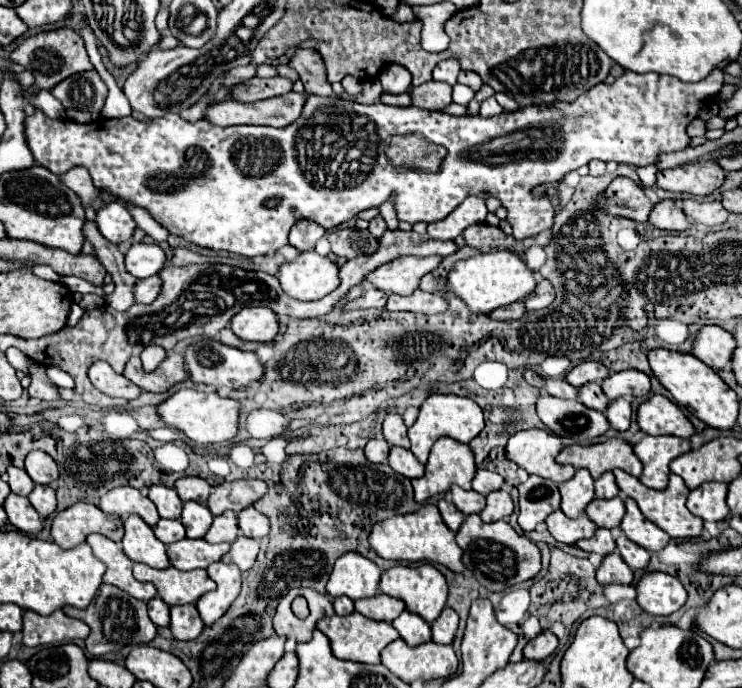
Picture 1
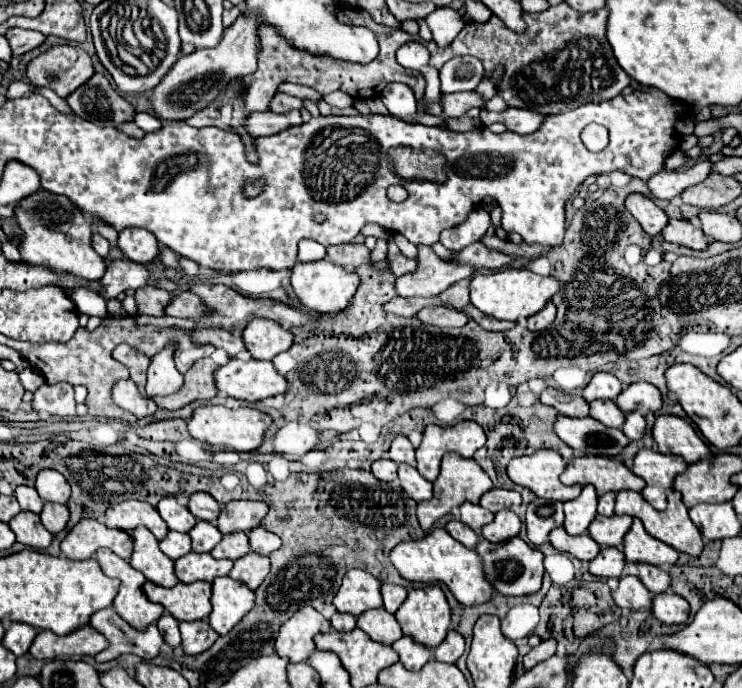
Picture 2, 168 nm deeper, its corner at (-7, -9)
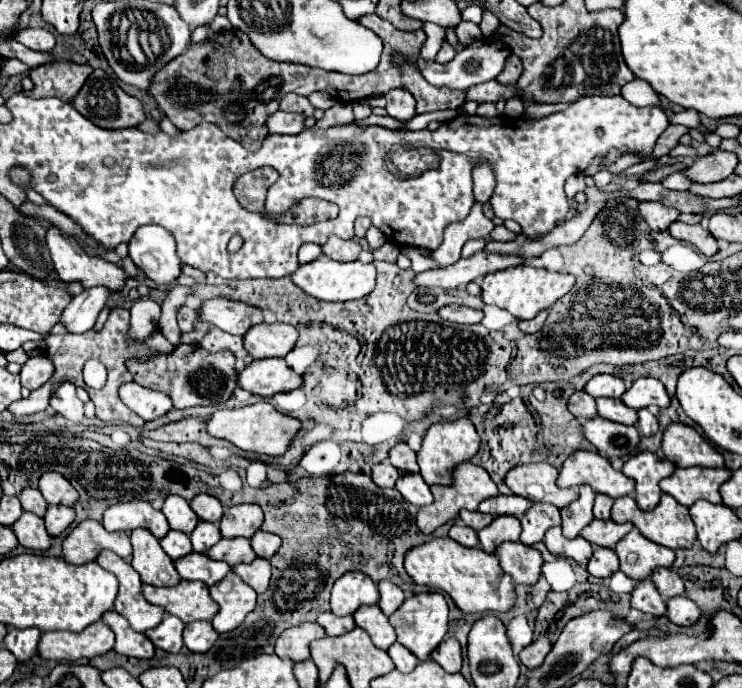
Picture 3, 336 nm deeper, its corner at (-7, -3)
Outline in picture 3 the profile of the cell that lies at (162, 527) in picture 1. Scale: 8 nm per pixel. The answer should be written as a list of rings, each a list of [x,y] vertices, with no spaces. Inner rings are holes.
[[[171,529],[159,543],[161,543],[163,551],[165,551],[173,561],[177,561],[177,559],[181,559],[181,557],[185,557],[187,553],[193,551],[189,537],[187,537],[185,533],[177,533],[177,531],[173,531],[173,529]]]

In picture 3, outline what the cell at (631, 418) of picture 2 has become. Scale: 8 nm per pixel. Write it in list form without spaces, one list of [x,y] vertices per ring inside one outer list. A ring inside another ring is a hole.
[[[641,409],[639,411],[639,429],[645,437],[651,437],[659,431],[659,421],[655,415],[649,413],[649,409]]]

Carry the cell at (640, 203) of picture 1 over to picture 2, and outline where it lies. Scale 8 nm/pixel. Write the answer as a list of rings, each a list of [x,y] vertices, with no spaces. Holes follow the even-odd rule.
[[[629,193],[625,199],[625,207],[641,223],[643,231],[649,235],[659,235],[669,221],[665,211],[659,209],[649,197],[641,193]]]

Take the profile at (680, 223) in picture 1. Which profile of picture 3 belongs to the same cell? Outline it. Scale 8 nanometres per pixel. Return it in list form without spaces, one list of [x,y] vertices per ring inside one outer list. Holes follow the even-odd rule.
[[[675,221],[675,223],[669,227],[669,231],[671,231],[671,235],[673,235],[675,239],[687,241],[687,243],[695,245],[695,247],[697,247],[703,255],[707,255],[707,257],[713,257],[713,255],[719,251],[715,237],[713,237],[707,229],[703,229],[701,225],[685,225],[685,223]]]

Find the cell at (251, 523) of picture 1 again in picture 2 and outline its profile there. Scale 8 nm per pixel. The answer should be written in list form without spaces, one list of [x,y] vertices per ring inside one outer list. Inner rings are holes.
[[[255,527],[247,533],[249,537],[249,545],[255,553],[259,555],[271,555],[275,549],[281,547],[281,539],[275,535],[275,533],[269,533],[267,529],[263,527]]]

